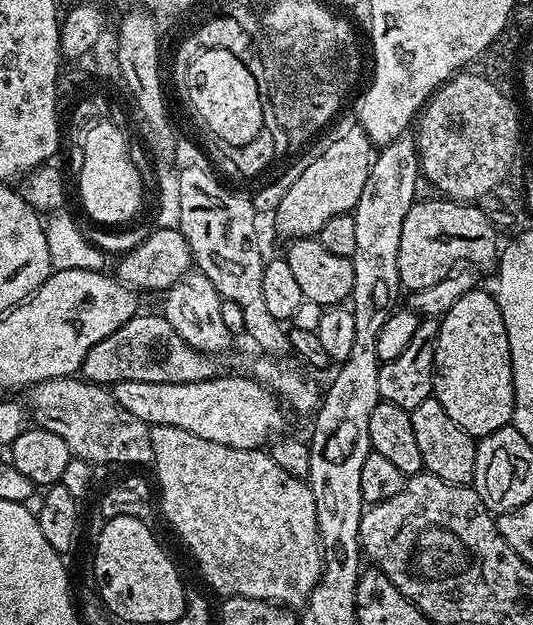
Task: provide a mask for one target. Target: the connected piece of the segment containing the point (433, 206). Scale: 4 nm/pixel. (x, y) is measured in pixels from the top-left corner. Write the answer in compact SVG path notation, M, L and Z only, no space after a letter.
M418 199L411 210L407 210L407 218L403 218L403 235L399 238L399 278L402 289L409 292L423 290L423 286L435 286L439 278L447 278L452 268L464 264L477 270L492 269L499 256L498 233L480 209L470 203L457 203L454 199L439 199L441 200Z

